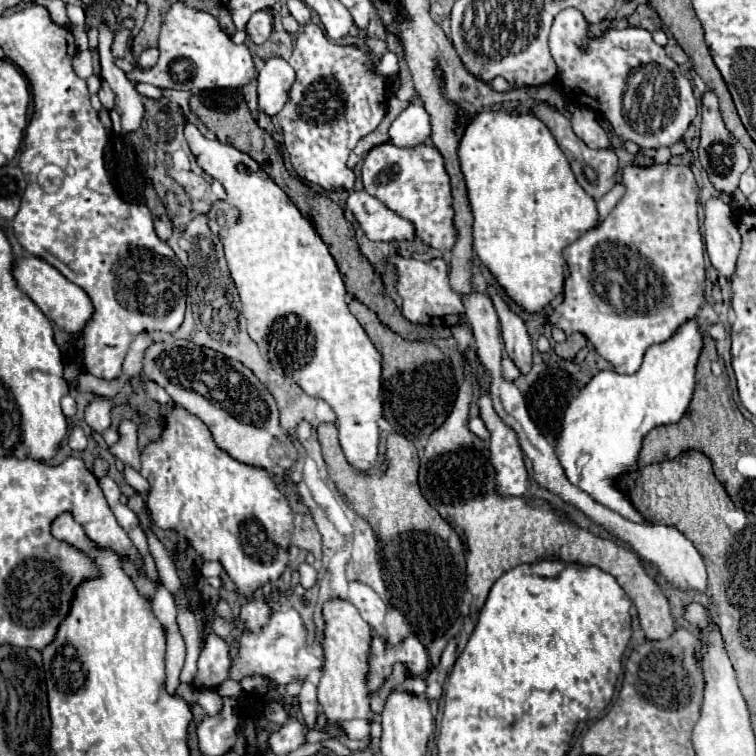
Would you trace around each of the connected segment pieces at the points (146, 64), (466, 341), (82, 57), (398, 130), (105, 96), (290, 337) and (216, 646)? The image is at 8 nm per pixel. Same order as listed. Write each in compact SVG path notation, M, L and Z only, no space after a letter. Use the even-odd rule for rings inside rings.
M148 48L142 52L142 56L138 58L136 66L142 66L142 68L150 68L158 62L158 56L160 56L160 50L158 48Z
M456 324L456 326L450 326L450 330L452 330L452 336L458 342L458 350L462 354L466 354L468 348L470 348L470 344L472 344L472 338L474 338L470 326L468 324Z
M78 52L74 56L74 70L82 78L88 78L92 74L92 56L90 56L90 52L84 52L84 54Z
M410 104L392 122L388 134L390 134L388 142L396 144L396 146L414 146L414 144L424 142L430 136L428 112L420 104Z
M102 82L98 96L100 96L100 102L102 102L102 106L106 110L112 110L114 108L114 94L112 94L112 88L108 86L108 82Z
M190 122L184 126L184 134L200 168L214 180L222 182L228 194L224 202L216 202L212 206L208 212L208 224L212 232L218 236L222 234L226 262L242 300L242 314L248 322L250 338L258 344L262 356L276 372L282 370L282 374L292 378L306 394L322 398L332 406L338 418L336 426L340 432L340 444L348 462L358 470L370 470L376 464L380 444L378 420L382 418L382 356L348 310L346 286L328 246L322 242L312 222L300 214L296 204L254 158L230 144L208 140Z
M206 630L206 646L198 658L198 688L216 688L228 676L228 644Z

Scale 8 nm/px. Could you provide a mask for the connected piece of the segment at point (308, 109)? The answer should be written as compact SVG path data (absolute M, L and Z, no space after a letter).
M306 24L296 38L296 46L288 64L296 72L296 80L290 90L290 100L276 114L278 124L282 126L284 146L290 152L290 162L300 178L314 182L326 190L352 190L354 188L354 172L346 166L348 154L356 146L356 142L374 132L386 114L386 76L376 74L374 66L380 60L358 44L332 44L316 24Z

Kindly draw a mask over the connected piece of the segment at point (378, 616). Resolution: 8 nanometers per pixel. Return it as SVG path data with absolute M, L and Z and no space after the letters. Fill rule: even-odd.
M352 582L350 592L348 592L348 602L352 602L358 608L360 616L376 630L376 634L380 634L382 638L386 636L386 628L384 628L386 606L372 588L360 582Z

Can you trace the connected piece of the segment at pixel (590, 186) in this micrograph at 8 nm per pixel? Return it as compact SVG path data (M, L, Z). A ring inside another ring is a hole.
M538 104L536 112L534 112L540 120L546 122L546 126L550 128L550 132L554 134L558 146L562 148L562 152L566 154L574 174L576 174L576 180L578 184L584 188L586 194L590 194L594 200L600 200L612 186L614 186L614 176L616 176L616 170L618 170L618 158L614 154L614 150L592 150L588 148L572 130L570 126L570 120L564 118L560 112L556 112L554 108L550 108L548 104Z

